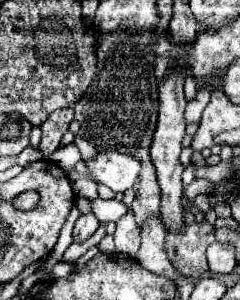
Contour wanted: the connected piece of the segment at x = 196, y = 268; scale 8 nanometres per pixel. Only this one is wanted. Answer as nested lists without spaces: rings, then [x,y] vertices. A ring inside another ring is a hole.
[[[208,221],[186,225],[180,233],[168,231],[164,237],[170,263],[186,277],[198,277],[208,271],[206,247],[214,243],[214,227]]]

